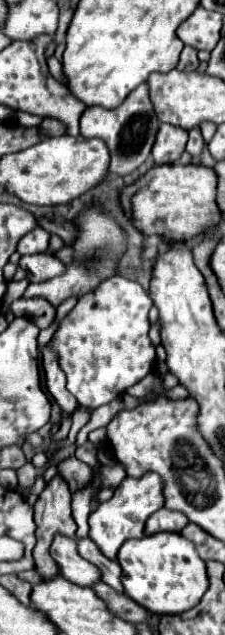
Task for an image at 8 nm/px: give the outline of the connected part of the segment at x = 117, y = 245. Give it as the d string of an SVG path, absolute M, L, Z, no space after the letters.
M87 209L79 217L79 239L73 245L75 263L69 265L61 277L43 283L31 283L23 293L23 297L43 297L55 307L59 307L59 303L65 301L67 297L83 295L93 287L97 287L103 279L117 275L117 261L125 251L125 247L127 247L127 235L121 231L121 227L101 209Z

